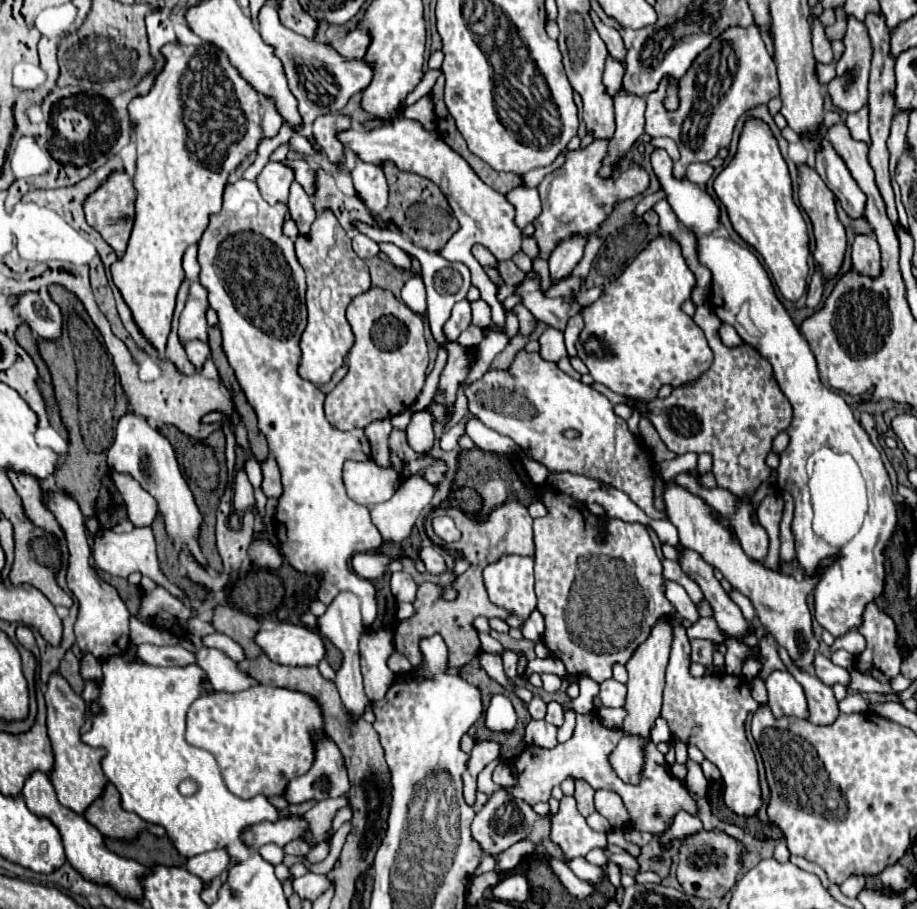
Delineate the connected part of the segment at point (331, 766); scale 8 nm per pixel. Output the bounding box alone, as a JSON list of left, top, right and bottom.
[285,739,349,805]

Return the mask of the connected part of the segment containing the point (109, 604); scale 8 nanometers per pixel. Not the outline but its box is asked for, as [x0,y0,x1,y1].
[39,479,129,661]

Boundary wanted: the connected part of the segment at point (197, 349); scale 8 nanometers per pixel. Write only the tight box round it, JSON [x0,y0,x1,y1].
[185,343,209,371]

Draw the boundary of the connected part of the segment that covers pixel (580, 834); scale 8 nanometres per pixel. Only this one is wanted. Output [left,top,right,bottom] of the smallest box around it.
[551,795,607,857]

